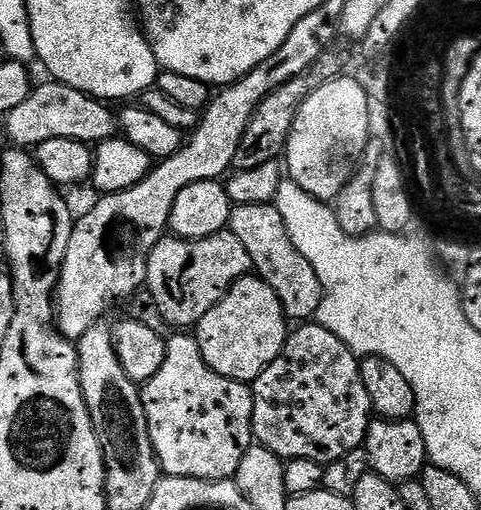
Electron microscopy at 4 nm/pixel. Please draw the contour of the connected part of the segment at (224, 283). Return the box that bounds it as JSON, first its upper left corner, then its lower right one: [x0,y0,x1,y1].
[145,231,251,327]

